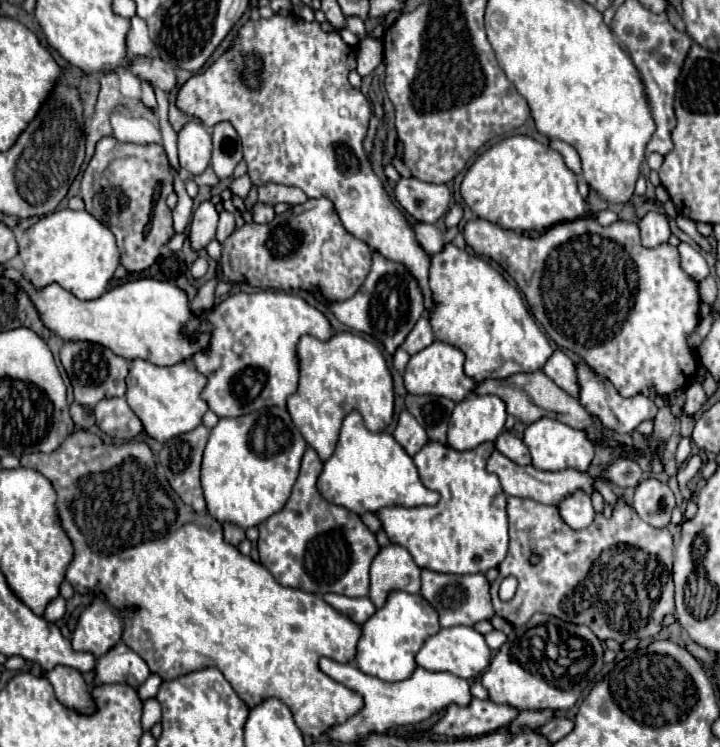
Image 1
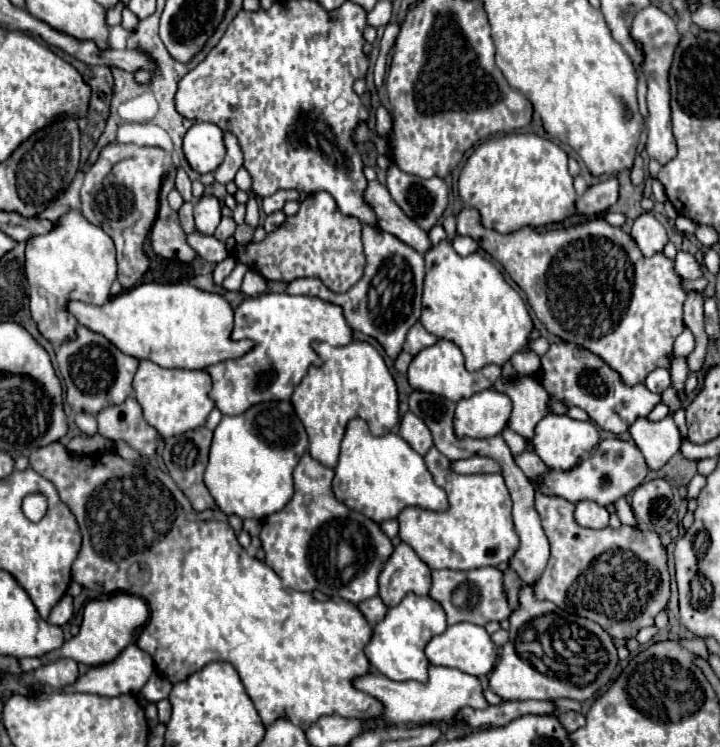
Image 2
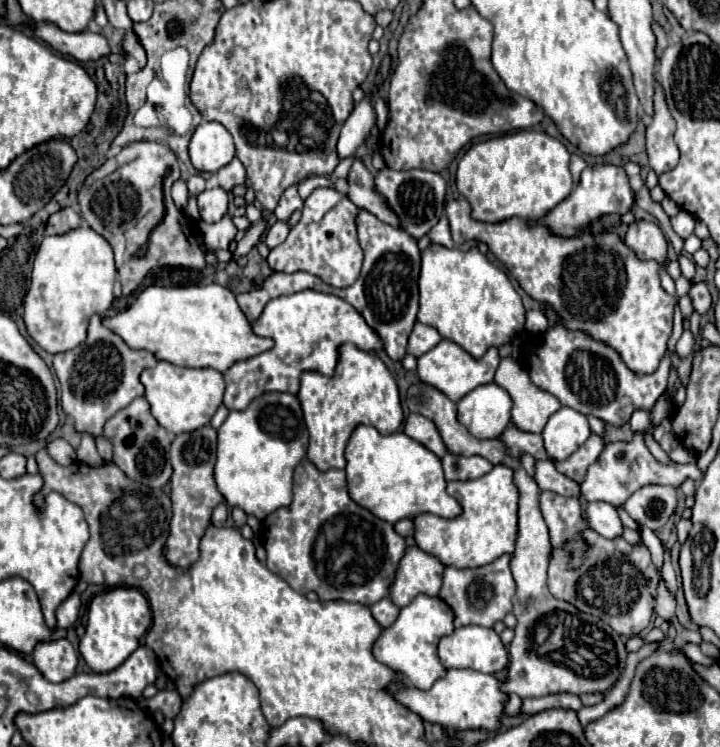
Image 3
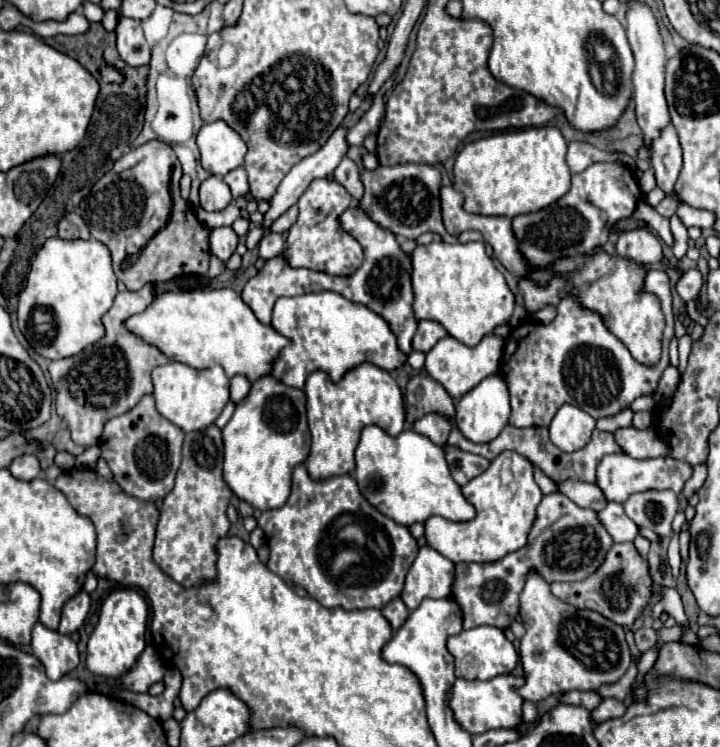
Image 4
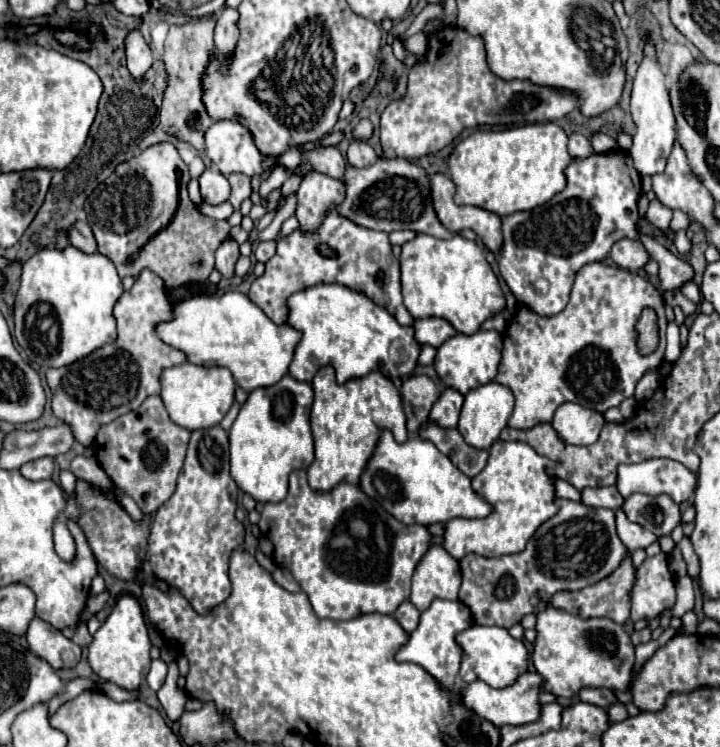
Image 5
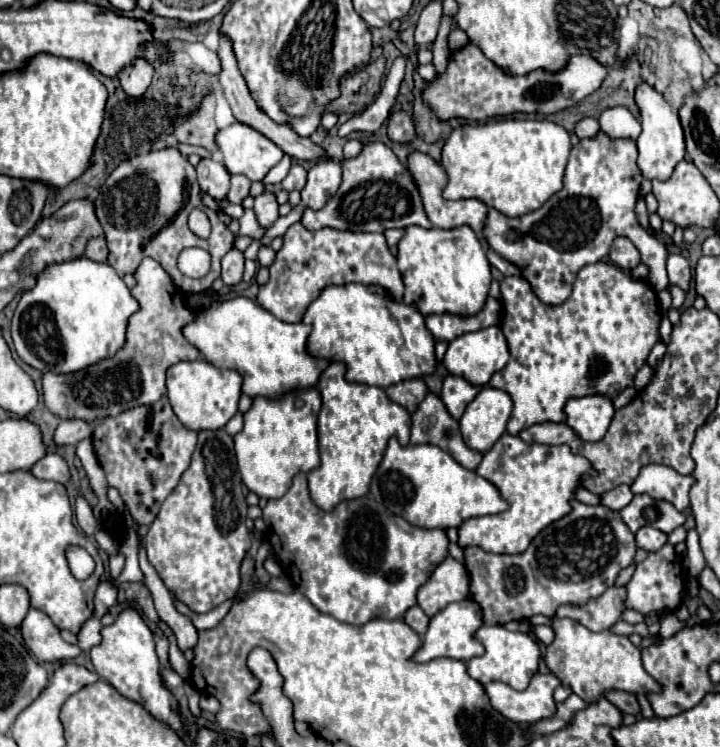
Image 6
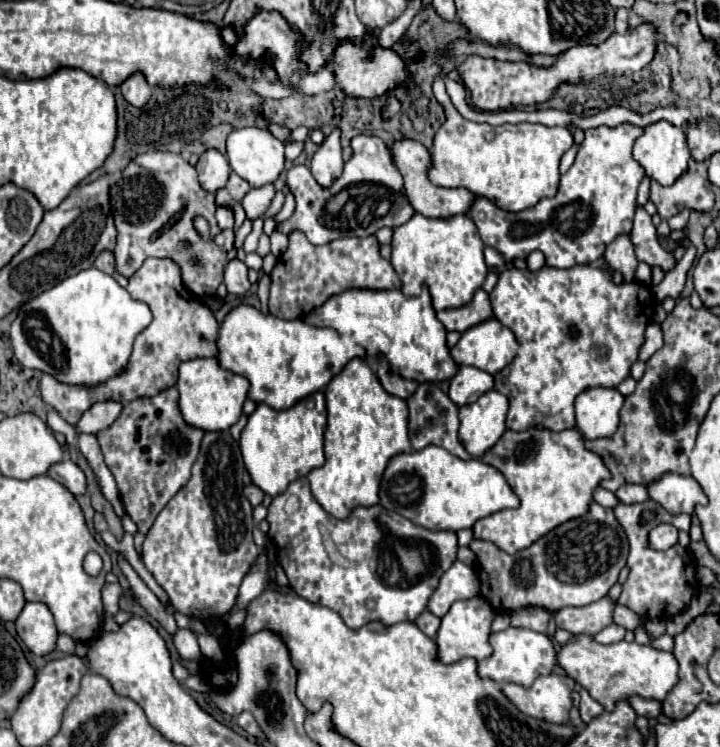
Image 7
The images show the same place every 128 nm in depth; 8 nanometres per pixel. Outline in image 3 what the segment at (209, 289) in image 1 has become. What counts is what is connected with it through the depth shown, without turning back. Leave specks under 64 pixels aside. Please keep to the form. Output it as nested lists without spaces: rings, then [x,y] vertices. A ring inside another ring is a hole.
[[[262,218],[260,222],[254,222],[254,224],[246,230],[244,238],[238,242],[238,248],[236,248],[236,252],[234,252],[234,260],[238,260],[240,256],[248,254],[248,252],[250,252],[250,250],[260,242],[260,238],[262,238],[266,226],[268,226],[268,220]]]

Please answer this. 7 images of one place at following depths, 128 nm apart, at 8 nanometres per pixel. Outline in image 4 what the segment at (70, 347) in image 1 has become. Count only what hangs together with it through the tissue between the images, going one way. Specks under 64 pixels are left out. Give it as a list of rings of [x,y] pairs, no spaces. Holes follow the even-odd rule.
[[[146,284],[134,292],[132,290],[120,292],[112,308],[104,314],[106,336],[68,360],[50,362],[48,374],[56,390],[56,412],[66,420],[72,440],[78,446],[84,448],[96,446],[104,424],[110,418],[132,410],[142,396],[152,394],[154,392],[150,378],[152,370],[156,366],[170,362],[170,358],[164,356],[156,346],[144,342],[124,324],[130,316],[144,312],[154,302],[154,296],[156,292],[152,284]]]

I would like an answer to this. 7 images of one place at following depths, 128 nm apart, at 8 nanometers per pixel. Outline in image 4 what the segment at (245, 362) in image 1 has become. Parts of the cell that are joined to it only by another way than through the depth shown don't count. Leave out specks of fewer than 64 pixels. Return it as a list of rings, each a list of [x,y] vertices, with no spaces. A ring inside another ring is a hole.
[[[322,290],[318,294],[310,292],[292,298],[284,296],[276,300],[272,326],[282,336],[292,340],[292,344],[286,346],[280,352],[280,358],[274,362],[272,376],[294,388],[304,388],[308,374],[314,370],[324,370],[334,382],[338,382],[348,370],[364,362],[372,362],[392,372],[408,360],[408,354],[398,348],[396,334],[382,316],[372,312],[368,306],[350,302],[332,290]],[[234,376],[230,380],[230,398],[234,404],[238,404],[240,400],[244,400],[244,396],[248,394],[250,390],[250,380],[244,378],[244,376]]]

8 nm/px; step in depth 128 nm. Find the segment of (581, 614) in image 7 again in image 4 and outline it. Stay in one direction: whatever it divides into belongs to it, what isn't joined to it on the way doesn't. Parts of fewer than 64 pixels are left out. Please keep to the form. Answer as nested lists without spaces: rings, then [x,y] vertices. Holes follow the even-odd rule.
[[[614,544],[604,564],[592,576],[588,576],[588,580],[582,580],[576,584],[552,582],[550,588],[552,588],[552,594],[566,604],[594,610],[620,626],[630,626],[636,620],[636,616],[644,610],[644,606],[650,602],[652,578],[650,578],[648,562],[638,554],[634,544]]]

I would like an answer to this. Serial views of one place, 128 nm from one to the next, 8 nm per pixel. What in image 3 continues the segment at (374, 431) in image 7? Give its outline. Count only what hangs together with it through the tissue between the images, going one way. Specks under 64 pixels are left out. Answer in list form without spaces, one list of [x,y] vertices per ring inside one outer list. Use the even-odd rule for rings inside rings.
[[[352,344],[340,348],[340,360],[332,378],[320,372],[304,372],[300,384],[300,404],[309,432],[308,460],[320,470],[346,468],[346,444],[358,424],[374,426],[380,434],[392,434],[402,426],[402,406],[398,386],[386,364],[372,352],[362,352]]]

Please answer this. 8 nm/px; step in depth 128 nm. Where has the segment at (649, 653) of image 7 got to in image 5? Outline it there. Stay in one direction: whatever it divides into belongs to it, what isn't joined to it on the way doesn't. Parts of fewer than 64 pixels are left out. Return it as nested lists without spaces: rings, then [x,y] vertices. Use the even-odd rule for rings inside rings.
[[[548,606],[536,614],[538,638],[534,642],[532,662],[546,678],[542,690],[560,698],[572,698],[582,688],[628,690],[634,674],[634,644],[624,628],[608,618],[580,618]]]

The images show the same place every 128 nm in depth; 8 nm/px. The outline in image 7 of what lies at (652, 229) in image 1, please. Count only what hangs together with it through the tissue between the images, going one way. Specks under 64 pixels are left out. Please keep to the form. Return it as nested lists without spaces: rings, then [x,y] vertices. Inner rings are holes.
[[[618,236],[612,244],[608,244],[608,248],[604,252],[604,260],[612,270],[616,270],[624,276],[624,282],[634,280],[638,260],[636,260],[634,246],[628,236]]]

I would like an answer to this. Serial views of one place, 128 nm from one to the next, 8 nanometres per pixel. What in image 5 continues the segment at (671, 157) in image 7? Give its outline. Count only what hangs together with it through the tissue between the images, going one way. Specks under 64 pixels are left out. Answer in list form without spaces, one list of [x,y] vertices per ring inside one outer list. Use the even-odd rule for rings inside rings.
[[[646,44],[644,48],[644,62],[640,64],[638,74],[634,78],[630,112],[636,122],[634,142],[632,142],[632,148],[628,150],[634,160],[634,168],[640,172],[640,176],[662,174],[666,168],[666,160],[676,142],[676,120],[674,120],[674,112],[670,106],[668,88],[664,84],[664,74],[654,60],[654,48],[650,44]]]

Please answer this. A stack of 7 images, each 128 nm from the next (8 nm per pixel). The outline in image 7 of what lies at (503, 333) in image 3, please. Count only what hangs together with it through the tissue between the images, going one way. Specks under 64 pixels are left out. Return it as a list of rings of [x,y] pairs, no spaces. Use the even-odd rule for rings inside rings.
[[[416,212],[408,222],[394,228],[390,264],[402,280],[402,294],[418,296],[422,284],[428,284],[436,310],[468,304],[488,272],[484,262],[484,244],[476,232],[476,226],[466,214],[456,214],[450,218],[426,218]]]

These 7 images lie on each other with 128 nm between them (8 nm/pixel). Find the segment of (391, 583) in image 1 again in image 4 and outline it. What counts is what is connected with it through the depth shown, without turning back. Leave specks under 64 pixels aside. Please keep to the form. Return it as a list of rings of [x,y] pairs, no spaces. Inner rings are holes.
[[[422,546],[412,568],[408,570],[406,586],[400,594],[400,598],[404,600],[404,604],[410,610],[416,610],[424,598],[450,598],[452,586],[454,586],[454,564],[448,558],[444,558],[440,552],[436,552],[434,548]]]

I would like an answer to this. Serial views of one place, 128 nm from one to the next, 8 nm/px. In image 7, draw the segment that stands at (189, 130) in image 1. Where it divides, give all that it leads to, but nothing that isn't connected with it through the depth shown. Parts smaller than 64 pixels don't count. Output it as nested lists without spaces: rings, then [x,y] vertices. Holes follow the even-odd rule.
[[[260,128],[232,130],[232,134],[226,140],[226,148],[228,148],[226,156],[232,170],[238,176],[242,176],[252,188],[260,188],[264,184],[276,182],[276,178],[284,170],[284,144],[278,138],[274,138],[268,130],[260,130]]]

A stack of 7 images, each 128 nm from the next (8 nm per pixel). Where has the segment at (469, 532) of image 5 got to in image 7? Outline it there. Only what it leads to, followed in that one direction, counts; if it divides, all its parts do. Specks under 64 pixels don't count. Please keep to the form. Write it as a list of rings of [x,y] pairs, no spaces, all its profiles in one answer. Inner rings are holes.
[[[530,426],[522,432],[506,430],[482,460],[506,476],[520,498],[520,508],[496,512],[478,520],[472,528],[474,538],[490,540],[508,554],[520,552],[556,526],[584,516],[590,510],[600,482],[612,478],[604,460],[584,446],[584,436],[578,428],[568,428],[564,432],[540,430],[538,426]]]

